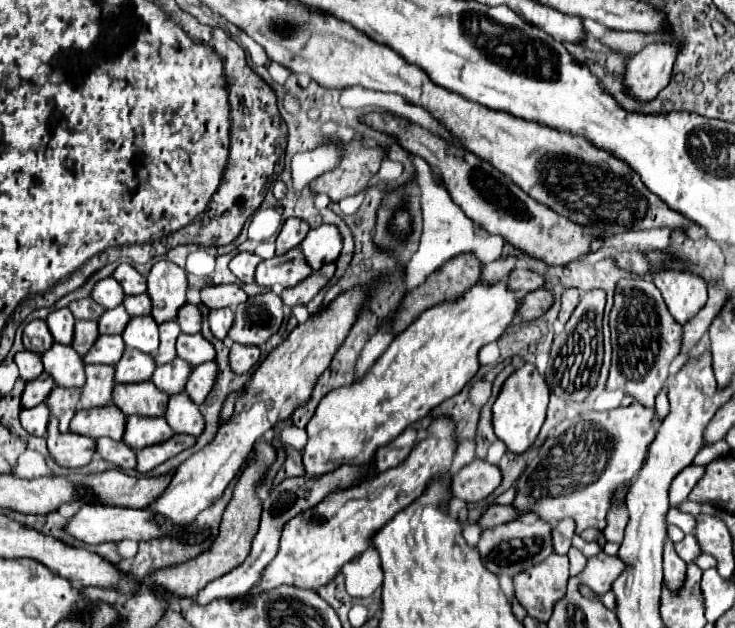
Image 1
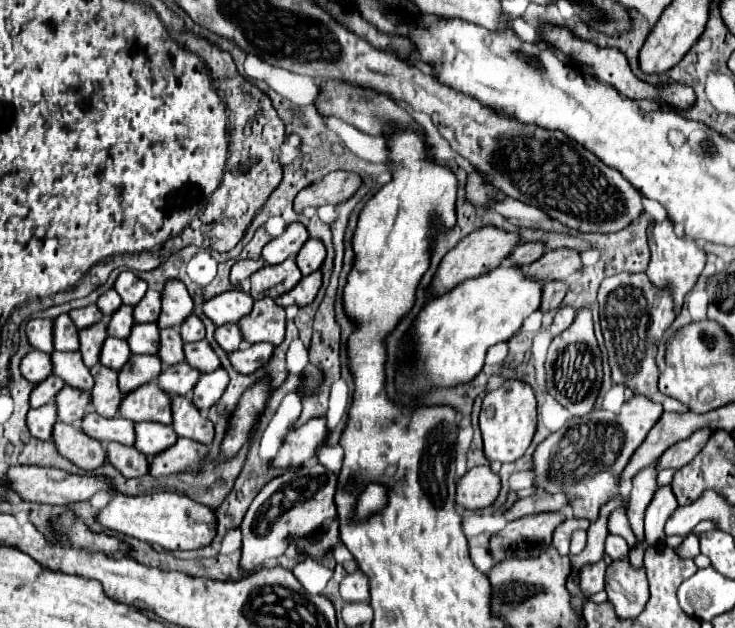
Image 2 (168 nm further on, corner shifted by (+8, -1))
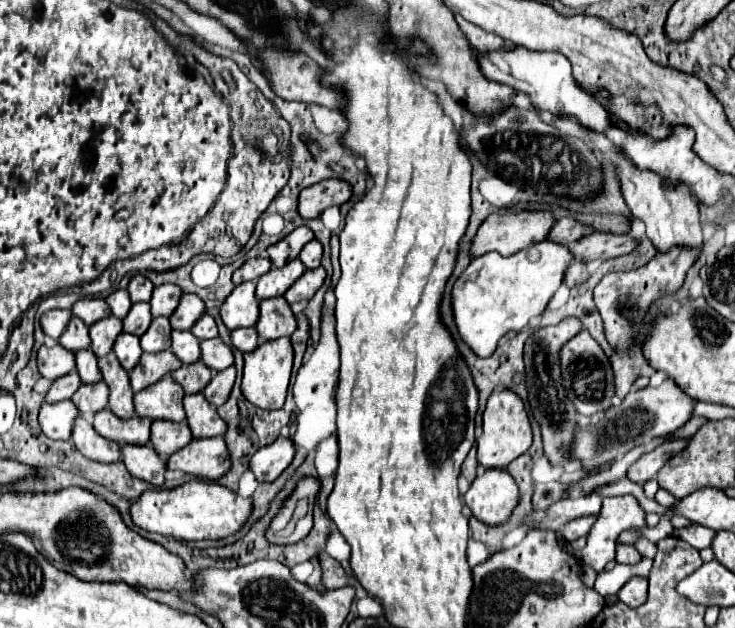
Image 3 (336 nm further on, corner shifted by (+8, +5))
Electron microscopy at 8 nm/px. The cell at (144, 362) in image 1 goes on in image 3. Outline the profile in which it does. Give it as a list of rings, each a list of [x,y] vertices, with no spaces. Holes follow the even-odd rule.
[[[160,351],[160,353],[144,353],[140,363],[134,367],[134,371],[130,373],[130,383],[132,383],[132,391],[138,393],[142,389],[146,389],[148,385],[154,385],[156,381],[160,381],[164,375],[176,371],[178,367],[182,367],[180,359],[176,359],[176,355],[172,351]]]

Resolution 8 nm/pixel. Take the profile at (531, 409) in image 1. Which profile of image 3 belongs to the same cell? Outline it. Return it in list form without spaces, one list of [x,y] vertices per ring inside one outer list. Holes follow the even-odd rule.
[[[508,389],[494,391],[484,411],[484,433],[478,437],[478,465],[484,469],[506,469],[532,443],[532,427],[520,397]]]

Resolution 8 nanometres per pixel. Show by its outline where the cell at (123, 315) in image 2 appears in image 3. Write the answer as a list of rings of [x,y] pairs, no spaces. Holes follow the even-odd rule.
[[[136,303],[132,305],[128,317],[124,319],[124,331],[132,335],[144,335],[152,323],[152,313],[150,313],[150,303]]]

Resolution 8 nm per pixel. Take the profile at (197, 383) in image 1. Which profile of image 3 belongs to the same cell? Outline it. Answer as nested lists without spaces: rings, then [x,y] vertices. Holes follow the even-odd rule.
[[[228,367],[228,369],[216,373],[212,377],[212,381],[208,383],[208,387],[204,389],[204,397],[216,407],[224,405],[228,401],[228,395],[230,395],[232,387],[234,387],[234,379],[236,379],[236,369],[234,367]]]

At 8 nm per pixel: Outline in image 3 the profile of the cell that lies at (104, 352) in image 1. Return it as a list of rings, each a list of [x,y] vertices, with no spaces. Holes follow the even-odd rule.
[[[120,333],[114,343],[114,353],[120,359],[120,363],[124,365],[124,369],[132,371],[132,367],[136,367],[136,363],[140,361],[140,355],[142,355],[140,337],[130,335],[130,333]]]

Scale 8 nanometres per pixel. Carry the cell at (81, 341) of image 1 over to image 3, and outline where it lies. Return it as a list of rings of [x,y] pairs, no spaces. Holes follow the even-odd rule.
[[[114,315],[104,317],[96,321],[90,327],[90,337],[92,337],[92,351],[96,357],[104,357],[112,351],[112,345],[116,337],[122,333],[122,321],[116,319]]]

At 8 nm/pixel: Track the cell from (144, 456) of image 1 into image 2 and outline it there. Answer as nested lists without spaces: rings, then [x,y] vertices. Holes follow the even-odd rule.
[[[180,437],[176,445],[164,449],[164,453],[158,453],[156,457],[150,459],[148,473],[152,477],[160,477],[160,475],[172,475],[184,469],[198,469],[200,459],[204,455],[206,455],[206,445]]]

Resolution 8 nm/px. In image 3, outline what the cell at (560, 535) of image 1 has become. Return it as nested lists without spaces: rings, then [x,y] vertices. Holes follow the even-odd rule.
[[[590,515],[590,517],[580,517],[580,519],[574,519],[574,521],[566,523],[566,525],[562,527],[564,539],[566,539],[566,541],[574,541],[574,539],[578,539],[578,537],[588,535],[596,519],[598,519],[596,515]]]

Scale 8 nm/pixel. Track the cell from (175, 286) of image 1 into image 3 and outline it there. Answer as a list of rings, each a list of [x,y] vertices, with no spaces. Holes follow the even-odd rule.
[[[184,293],[182,299],[180,299],[180,305],[178,309],[172,313],[170,317],[170,323],[174,329],[192,329],[194,323],[204,315],[206,307],[204,307],[204,301],[198,297],[198,295],[190,295],[190,293]]]

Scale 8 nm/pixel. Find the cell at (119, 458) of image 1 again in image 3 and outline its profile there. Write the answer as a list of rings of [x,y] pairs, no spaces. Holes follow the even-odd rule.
[[[126,445],[122,449],[122,461],[130,475],[136,475],[138,479],[156,487],[164,485],[166,461],[160,459],[150,445]]]

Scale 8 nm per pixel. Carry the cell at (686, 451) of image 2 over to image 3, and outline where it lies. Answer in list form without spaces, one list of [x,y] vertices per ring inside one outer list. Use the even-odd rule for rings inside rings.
[[[668,441],[668,443],[662,443],[660,447],[656,447],[654,451],[648,451],[646,455],[642,455],[630,469],[628,469],[628,479],[638,483],[638,485],[644,485],[646,481],[654,479],[656,473],[662,469],[662,465],[668,461],[668,455],[672,455],[672,451],[680,451],[684,449],[684,443],[686,441]]]

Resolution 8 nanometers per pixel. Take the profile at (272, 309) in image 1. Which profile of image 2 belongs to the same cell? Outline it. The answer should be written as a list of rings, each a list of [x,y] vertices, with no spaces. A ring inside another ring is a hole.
[[[264,297],[260,301],[254,301],[252,313],[248,313],[248,317],[242,317],[238,325],[246,343],[266,341],[272,345],[280,345],[284,339],[286,315],[284,309],[274,303],[274,299]]]

